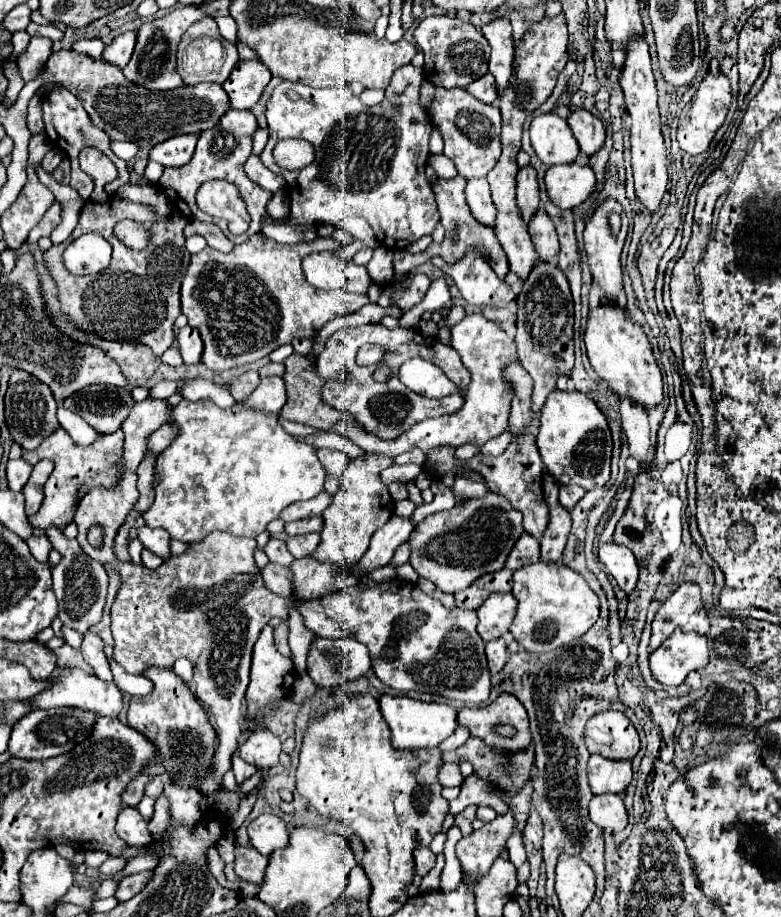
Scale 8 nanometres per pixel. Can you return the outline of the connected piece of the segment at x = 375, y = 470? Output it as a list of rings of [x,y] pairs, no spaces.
[[[368,452],[366,458],[358,458],[346,466],[340,490],[334,494],[332,504],[322,512],[322,540],[318,548],[310,554],[310,558],[318,562],[332,562],[336,566],[352,566],[364,556],[372,534],[386,522],[386,518],[390,518],[394,510],[394,502],[388,494],[388,488],[380,482],[380,470],[392,464],[392,458]]]

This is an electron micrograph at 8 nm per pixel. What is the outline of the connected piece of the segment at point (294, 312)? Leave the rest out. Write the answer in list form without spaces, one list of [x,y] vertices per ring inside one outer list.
[[[264,234],[250,236],[244,244],[234,246],[232,252],[224,254],[212,248],[204,248],[198,254],[192,254],[188,272],[182,280],[180,300],[182,300],[182,314],[188,318],[188,324],[200,330],[204,342],[202,362],[210,370],[228,370],[240,364],[254,362],[258,358],[268,356],[272,350],[280,348],[282,344],[292,342],[294,338],[312,338],[316,336],[322,326],[336,316],[346,316],[368,304],[366,294],[350,294],[344,290],[318,290],[308,284],[300,262],[302,256],[316,252],[316,250],[330,250],[340,248],[334,238],[316,238],[312,242],[298,242],[292,246],[278,244]]]

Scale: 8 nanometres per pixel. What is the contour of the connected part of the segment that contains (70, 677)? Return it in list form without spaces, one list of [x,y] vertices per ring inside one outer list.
[[[64,668],[62,676],[58,678],[56,686],[50,690],[44,690],[40,694],[30,699],[32,709],[44,708],[62,708],[62,706],[70,706],[70,708],[84,708],[84,710],[92,710],[98,716],[108,716],[108,718],[118,718],[120,710],[122,710],[122,692],[114,682],[104,682],[92,674],[86,674],[78,668]]]

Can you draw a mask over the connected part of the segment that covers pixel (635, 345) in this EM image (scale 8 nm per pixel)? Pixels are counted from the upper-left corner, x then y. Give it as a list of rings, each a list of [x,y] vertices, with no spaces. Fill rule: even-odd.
[[[602,304],[596,312],[590,312],[584,344],[592,368],[596,370],[600,380],[608,384],[614,396],[628,398],[644,410],[652,410],[662,404],[664,384],[656,358],[652,356],[652,346],[646,340],[642,328],[636,322],[632,322],[632,318],[622,308]]]

